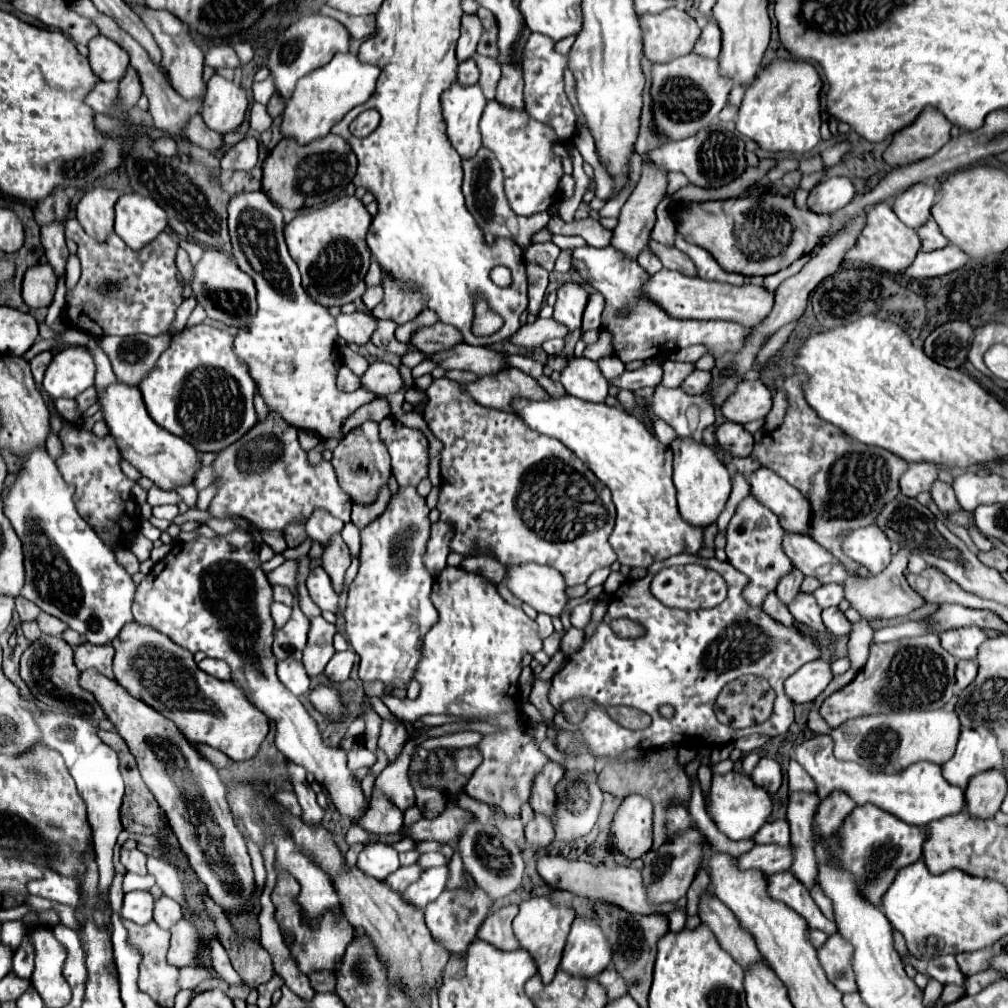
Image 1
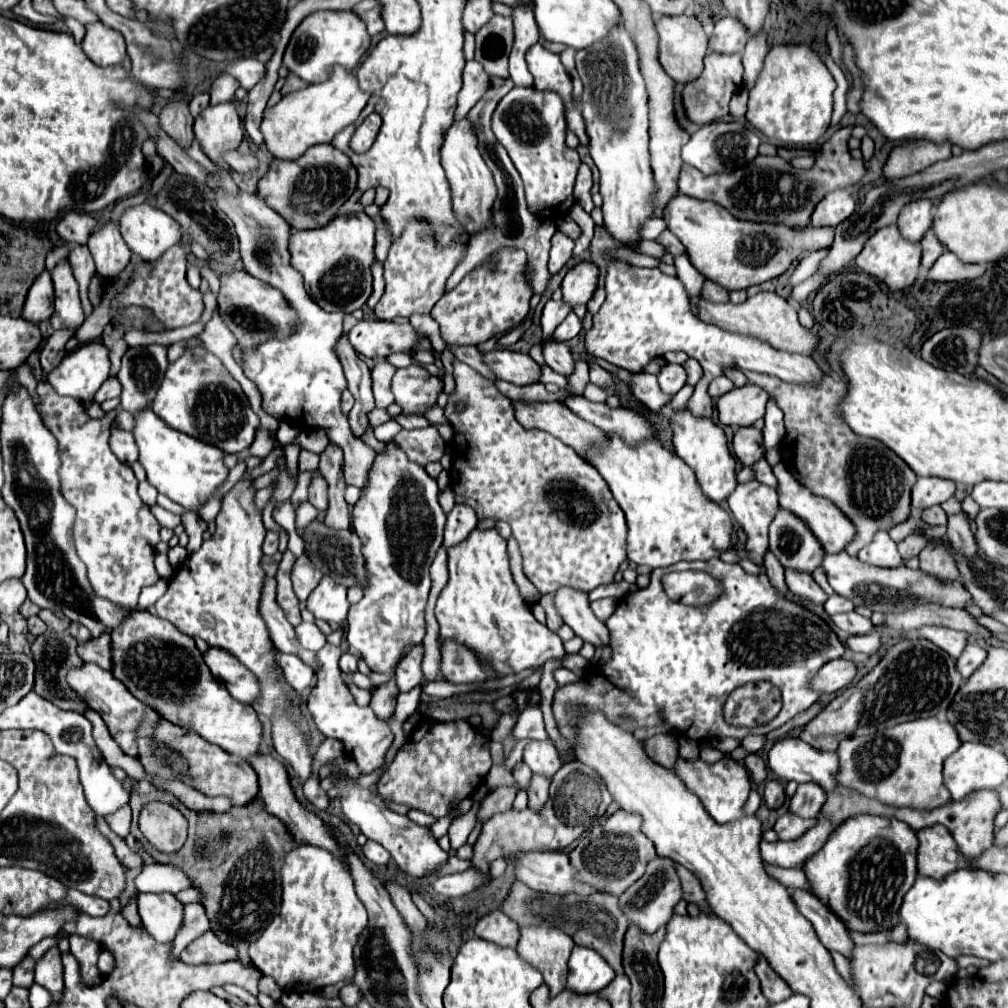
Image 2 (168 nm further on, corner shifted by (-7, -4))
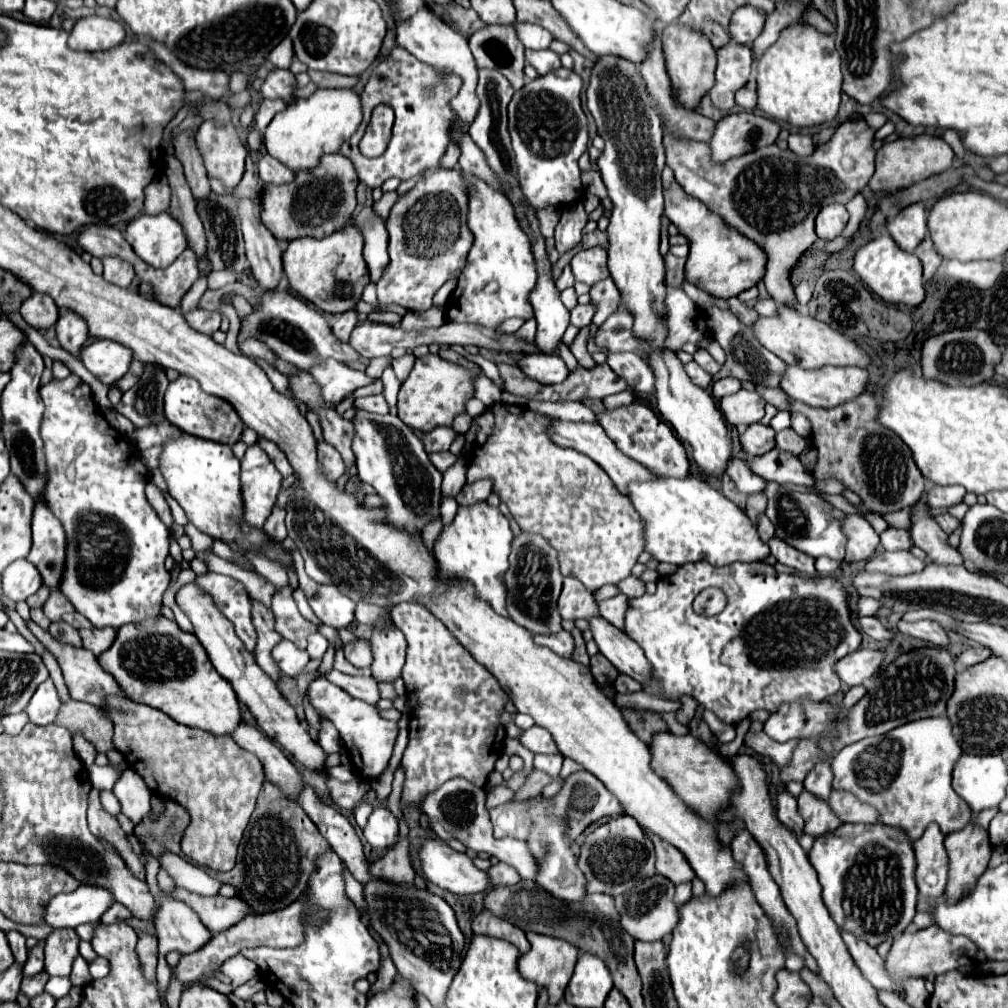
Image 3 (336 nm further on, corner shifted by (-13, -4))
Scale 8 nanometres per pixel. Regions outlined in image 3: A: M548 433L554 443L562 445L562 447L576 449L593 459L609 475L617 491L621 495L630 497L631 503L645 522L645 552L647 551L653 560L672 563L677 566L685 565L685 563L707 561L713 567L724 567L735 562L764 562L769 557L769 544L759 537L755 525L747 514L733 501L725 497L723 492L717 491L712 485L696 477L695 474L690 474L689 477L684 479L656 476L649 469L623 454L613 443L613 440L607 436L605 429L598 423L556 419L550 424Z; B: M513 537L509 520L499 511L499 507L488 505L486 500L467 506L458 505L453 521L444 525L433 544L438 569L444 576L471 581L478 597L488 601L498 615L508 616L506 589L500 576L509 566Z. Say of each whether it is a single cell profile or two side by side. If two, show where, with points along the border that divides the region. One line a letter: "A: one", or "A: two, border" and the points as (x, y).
A: two, border (656, 476), (651, 480), (633, 481), (628, 486), (630, 496)
B: one

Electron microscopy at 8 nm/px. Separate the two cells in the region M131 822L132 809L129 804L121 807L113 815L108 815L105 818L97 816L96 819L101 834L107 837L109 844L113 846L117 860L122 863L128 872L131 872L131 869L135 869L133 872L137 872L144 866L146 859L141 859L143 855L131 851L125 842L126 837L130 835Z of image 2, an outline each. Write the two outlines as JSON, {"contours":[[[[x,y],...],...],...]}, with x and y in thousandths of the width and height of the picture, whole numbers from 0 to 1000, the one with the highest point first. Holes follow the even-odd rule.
{"contours":[[[[128,798],[124,799],[124,801],[120,801],[118,805],[115,805],[112,809],[107,809],[102,812],[102,813],[106,814],[112,825],[122,830],[122,832],[125,832],[125,830],[129,828],[129,820],[131,815],[130,800]]],[[[96,810],[95,817],[100,824],[100,827],[106,830],[108,837],[112,839],[116,853],[121,856],[127,865],[130,865],[130,862],[134,862],[132,865],[136,865],[143,859],[145,852],[140,852],[142,848],[135,847],[134,845],[130,844],[124,835],[124,832],[112,825],[106,814],[102,813],[101,811]]]]}

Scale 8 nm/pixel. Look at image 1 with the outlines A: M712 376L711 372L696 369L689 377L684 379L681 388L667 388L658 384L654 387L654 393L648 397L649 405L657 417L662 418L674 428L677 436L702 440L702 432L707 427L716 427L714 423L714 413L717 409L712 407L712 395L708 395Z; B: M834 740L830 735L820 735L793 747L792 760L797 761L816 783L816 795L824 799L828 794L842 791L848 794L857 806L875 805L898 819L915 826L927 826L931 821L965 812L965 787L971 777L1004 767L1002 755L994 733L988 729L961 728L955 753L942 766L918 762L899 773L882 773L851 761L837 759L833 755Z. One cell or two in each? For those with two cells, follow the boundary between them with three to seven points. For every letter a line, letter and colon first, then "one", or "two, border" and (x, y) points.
A: two, border (681, 387), (685, 392), (693, 395), (706, 392)
B: two, border (941, 766), (941, 775), (947, 781), (964, 788)

